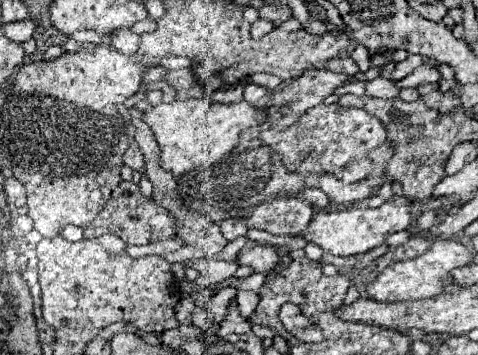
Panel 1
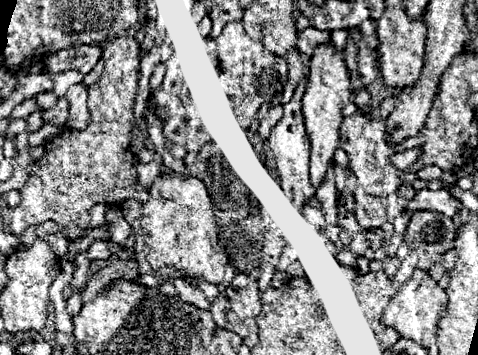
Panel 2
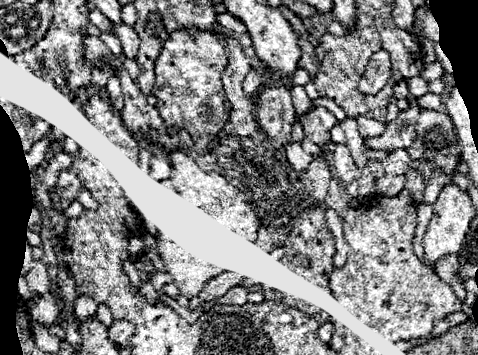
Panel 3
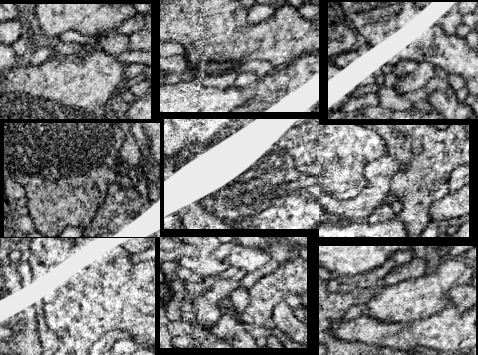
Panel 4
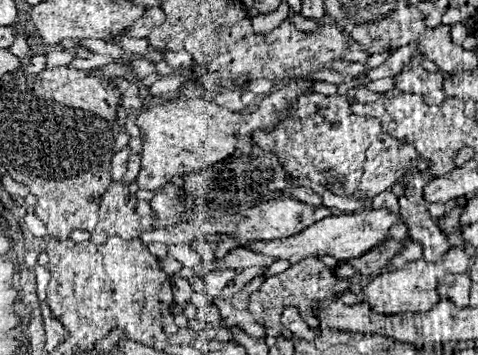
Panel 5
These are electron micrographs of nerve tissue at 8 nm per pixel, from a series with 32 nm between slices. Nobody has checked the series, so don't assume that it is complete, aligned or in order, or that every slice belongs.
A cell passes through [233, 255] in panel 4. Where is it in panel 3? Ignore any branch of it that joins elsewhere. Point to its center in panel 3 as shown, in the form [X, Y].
[317, 123]

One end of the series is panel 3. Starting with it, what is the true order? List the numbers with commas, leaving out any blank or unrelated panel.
3, 1, 4, 5, 2

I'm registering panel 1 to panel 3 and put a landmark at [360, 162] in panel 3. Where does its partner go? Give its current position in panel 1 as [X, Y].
[215, 286]

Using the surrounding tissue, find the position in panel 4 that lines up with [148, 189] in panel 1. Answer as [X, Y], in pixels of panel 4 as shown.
[143, 182]

